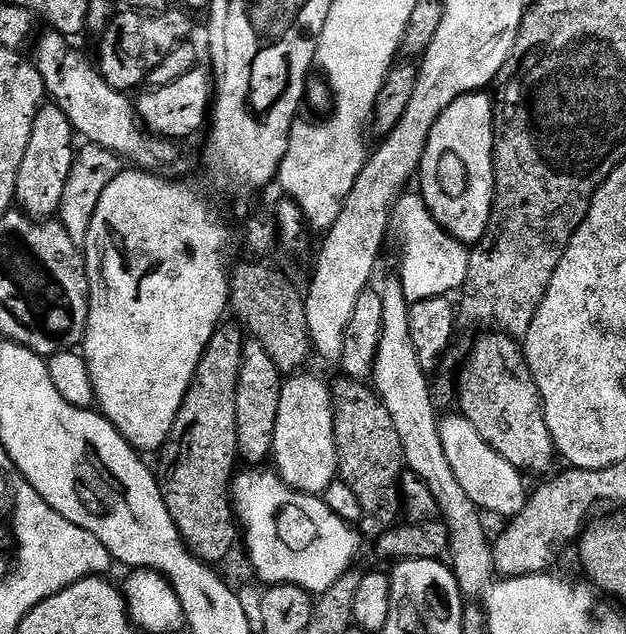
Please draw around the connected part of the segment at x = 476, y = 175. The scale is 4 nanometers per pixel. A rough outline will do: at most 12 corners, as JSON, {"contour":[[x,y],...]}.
{"contour":[[469,92],[422,154],[421,199],[461,244],[494,205],[494,106]]}

